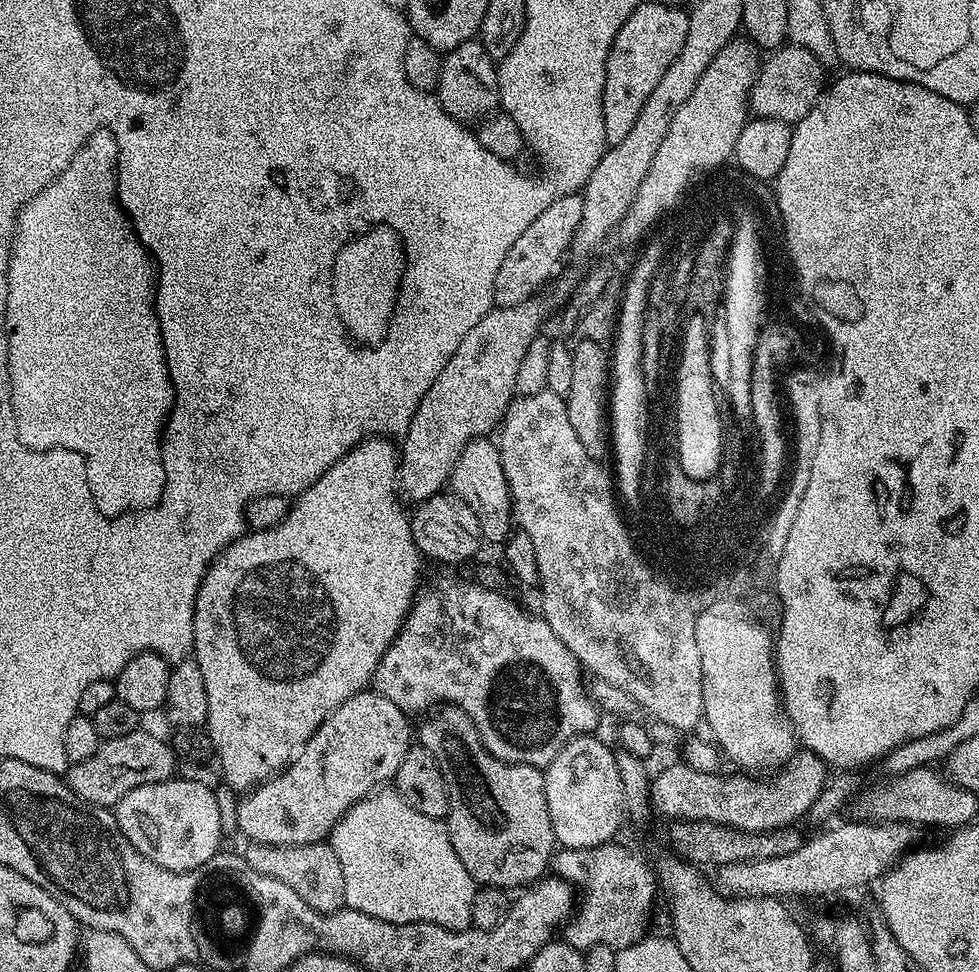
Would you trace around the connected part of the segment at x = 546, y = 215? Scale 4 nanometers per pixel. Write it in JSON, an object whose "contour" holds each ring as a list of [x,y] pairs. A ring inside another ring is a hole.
{"contour":[[[571,192],[546,206],[530,226],[526,226],[523,234],[518,234],[514,246],[506,254],[502,267],[498,269],[498,278],[494,282],[495,303],[499,307],[518,306],[522,302],[533,299],[536,292],[556,272],[560,259],[569,255],[572,243],[576,240],[578,226],[582,226],[583,195]]]}

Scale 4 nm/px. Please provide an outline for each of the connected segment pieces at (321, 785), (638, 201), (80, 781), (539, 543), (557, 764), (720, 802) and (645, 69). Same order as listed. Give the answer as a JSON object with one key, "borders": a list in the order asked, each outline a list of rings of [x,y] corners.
{"borders":[[[[365,690],[356,696],[351,696],[346,702],[342,702],[342,706],[338,706],[338,710],[334,710],[328,715],[328,720],[322,722],[322,726],[318,726],[318,730],[304,744],[304,748],[295,760],[288,765],[284,771],[273,776],[271,780],[266,780],[239,797],[240,805],[236,808],[236,824],[240,827],[240,832],[244,836],[249,836],[249,841],[257,844],[273,844],[274,846],[298,846],[299,844],[318,844],[327,841],[331,837],[334,826],[346,814],[346,810],[350,810],[350,806],[354,806],[359,800],[363,800],[365,796],[377,791],[381,786],[395,777],[398,766],[402,766],[402,758],[406,758],[406,750],[412,747],[414,743],[414,728],[408,725],[410,720],[409,713],[402,711],[398,706],[394,706],[394,702],[390,702],[390,698],[378,695],[374,690]]],[[[737,34],[732,37],[718,54],[714,54],[714,62],[706,66],[706,74],[698,78],[698,86],[694,86],[694,94],[678,106],[678,114],[674,114],[674,122],[670,122],[670,130],[666,130],[666,138],[662,138],[662,146],[654,153],[654,162],[650,162],[650,170],[646,172],[646,178],[630,206],[630,210],[624,215],[624,221],[620,223],[619,235],[624,235],[628,240],[636,240],[663,212],[671,213],[674,209],[674,199],[680,192],[681,185],[688,180],[689,173],[698,166],[704,166],[709,170],[716,170],[724,163],[724,154],[735,153],[738,134],[742,134],[744,125],[750,116],[748,107],[748,93],[752,91],[756,75],[760,73],[762,63],[761,49],[755,42],[748,39],[747,35]]],[[[141,730],[134,734],[126,734],[126,738],[103,741],[98,754],[94,754],[92,758],[86,758],[86,762],[78,762],[69,767],[66,783],[70,790],[74,790],[74,794],[78,794],[78,798],[82,798],[93,808],[111,809],[119,800],[126,798],[126,794],[134,790],[134,786],[146,786],[150,782],[173,779],[177,775],[176,764],[178,765],[178,757],[172,751],[172,745],[167,739],[159,740],[154,733]]],[[[532,390],[532,393],[530,393],[529,396],[523,396],[523,394],[517,395],[510,402],[510,406],[506,410],[503,420],[501,420],[498,425],[498,437],[499,436],[500,440],[498,439],[498,447],[500,450],[500,465],[506,474],[506,482],[508,483],[510,494],[512,495],[511,502],[514,520],[518,525],[519,531],[530,534],[530,542],[534,542],[534,555],[538,557],[538,574],[540,575],[538,591],[540,591],[541,608],[539,608],[539,611],[542,613],[545,622],[547,622],[550,626],[550,630],[554,630],[554,634],[558,634],[558,638],[562,638],[564,645],[572,651],[574,658],[580,663],[581,669],[588,671],[589,668],[589,670],[593,672],[591,674],[593,677],[610,682],[614,686],[618,686],[618,690],[626,690],[626,694],[631,700],[639,705],[639,707],[641,704],[641,706],[649,712],[649,717],[666,722],[671,728],[675,728],[677,733],[680,734],[691,733],[693,731],[691,728],[696,728],[699,724],[701,727],[702,721],[704,720],[704,703],[702,702],[702,654],[698,650],[698,638],[696,637],[696,612],[694,611],[694,608],[691,608],[691,606],[688,605],[688,600],[682,593],[675,592],[675,590],[668,584],[663,584],[663,582],[660,581],[659,578],[656,577],[655,574],[652,573],[642,561],[640,561],[639,555],[641,555],[641,553],[638,551],[637,545],[634,543],[633,537],[630,535],[629,525],[626,523],[622,512],[622,517],[620,517],[620,512],[616,509],[616,500],[612,497],[612,488],[614,492],[613,477],[610,475],[609,469],[607,472],[607,470],[604,469],[605,465],[601,463],[601,461],[590,458],[590,454],[586,454],[586,449],[582,447],[582,442],[578,442],[578,434],[574,434],[574,426],[570,426],[570,414],[568,413],[568,406],[565,397],[559,396],[558,394],[554,394],[553,392],[547,390]]],[[[595,735],[574,736],[572,741],[548,763],[544,772],[546,810],[550,810],[550,826],[554,826],[560,848],[593,848],[617,839],[620,823],[625,823],[626,809],[622,798],[622,778],[618,778],[617,753],[611,752]]],[[[807,750],[797,751],[795,756],[788,759],[788,763],[771,777],[772,784],[763,784],[763,779],[752,774],[735,774],[724,776],[720,772],[702,773],[694,770],[683,762],[672,764],[660,773],[653,775],[650,780],[652,790],[651,805],[657,813],[669,816],[669,821],[683,822],[686,820],[709,820],[739,832],[773,832],[779,828],[791,828],[797,822],[803,821],[808,815],[814,800],[822,794],[822,790],[830,780],[830,769],[822,758],[818,758]]],[[[642,2],[634,14],[622,22],[606,58],[606,82],[602,90],[602,126],[609,142],[621,140],[630,134],[646,98],[650,98],[654,86],[658,86],[662,74],[670,70],[674,58],[682,54],[689,17],[689,13],[684,11],[683,7],[666,6],[662,2]]]]}

